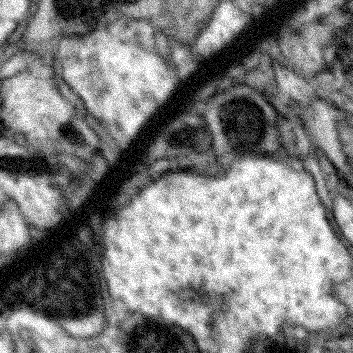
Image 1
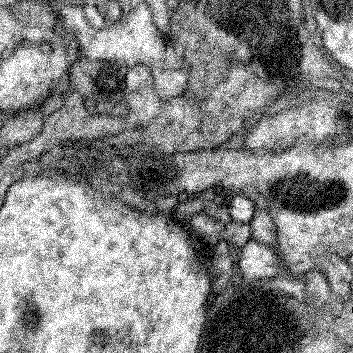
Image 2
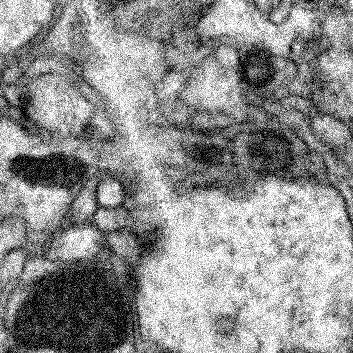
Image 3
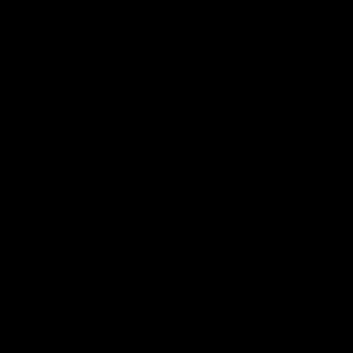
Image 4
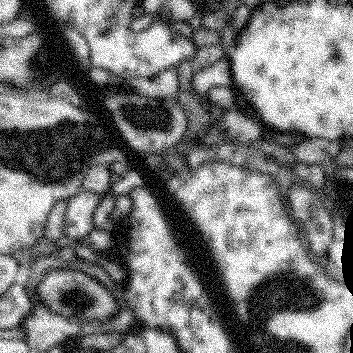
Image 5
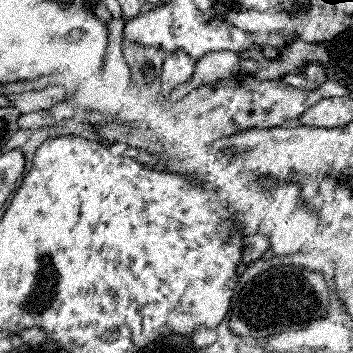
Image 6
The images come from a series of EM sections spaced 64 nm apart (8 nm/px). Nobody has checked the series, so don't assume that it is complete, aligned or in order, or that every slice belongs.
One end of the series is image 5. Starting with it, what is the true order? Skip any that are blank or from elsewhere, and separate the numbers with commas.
5, 6, 2, 3, 1

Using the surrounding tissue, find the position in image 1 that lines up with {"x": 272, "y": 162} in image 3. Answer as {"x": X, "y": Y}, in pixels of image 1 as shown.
{"x": 247, "y": 136}

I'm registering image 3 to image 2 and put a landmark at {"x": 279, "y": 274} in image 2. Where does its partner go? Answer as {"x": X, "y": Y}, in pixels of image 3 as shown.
{"x": 53, "y": 258}

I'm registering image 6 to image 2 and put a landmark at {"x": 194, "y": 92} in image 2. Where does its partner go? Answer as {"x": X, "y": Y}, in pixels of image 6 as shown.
{"x": 244, "y": 72}

